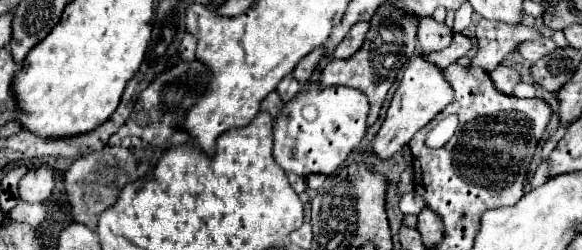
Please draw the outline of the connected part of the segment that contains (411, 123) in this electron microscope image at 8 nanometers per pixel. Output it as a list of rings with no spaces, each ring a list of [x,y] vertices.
[[[424,55],[414,57],[404,71],[400,87],[396,89],[396,95],[392,97],[386,119],[384,119],[376,139],[374,139],[372,151],[382,159],[392,157],[396,151],[400,151],[418,133],[418,129],[428,125],[452,101],[454,101],[454,91],[448,83],[444,71],[440,67],[434,67]]]

